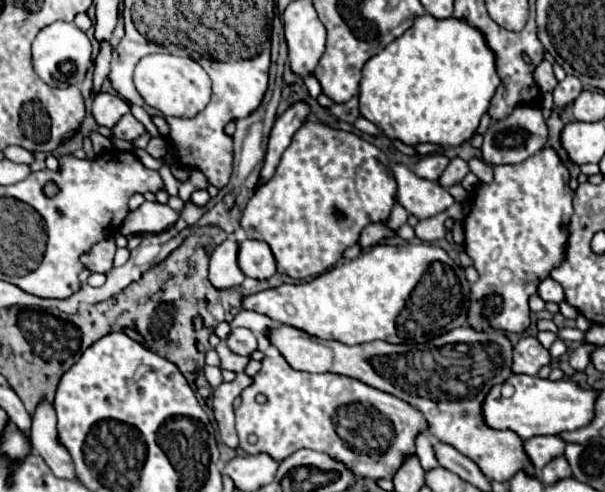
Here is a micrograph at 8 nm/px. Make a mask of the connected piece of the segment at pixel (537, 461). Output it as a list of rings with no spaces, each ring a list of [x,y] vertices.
[[[533,436],[533,438],[529,438],[529,440],[523,442],[523,448],[527,452],[527,458],[529,458],[531,466],[539,474],[539,470],[545,466],[545,462],[549,462],[549,458],[553,458],[553,454],[563,454],[565,440],[563,438]]]

